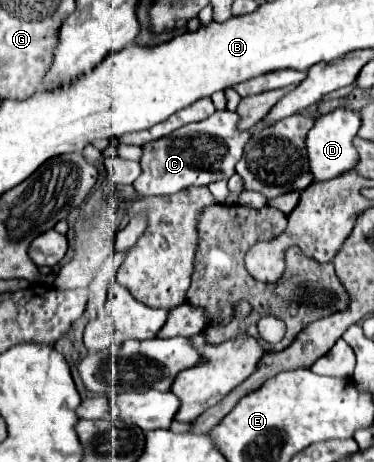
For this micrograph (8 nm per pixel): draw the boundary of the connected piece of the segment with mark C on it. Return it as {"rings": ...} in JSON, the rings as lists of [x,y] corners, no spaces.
{"rings":[[[217,110],[201,122],[187,124],[165,138],[145,144],[141,156],[143,172],[133,182],[133,188],[141,196],[153,196],[179,192],[189,186],[207,186],[217,180],[229,180],[235,174],[235,164],[243,156],[243,148],[249,138],[249,130],[239,130],[239,114]]]}

